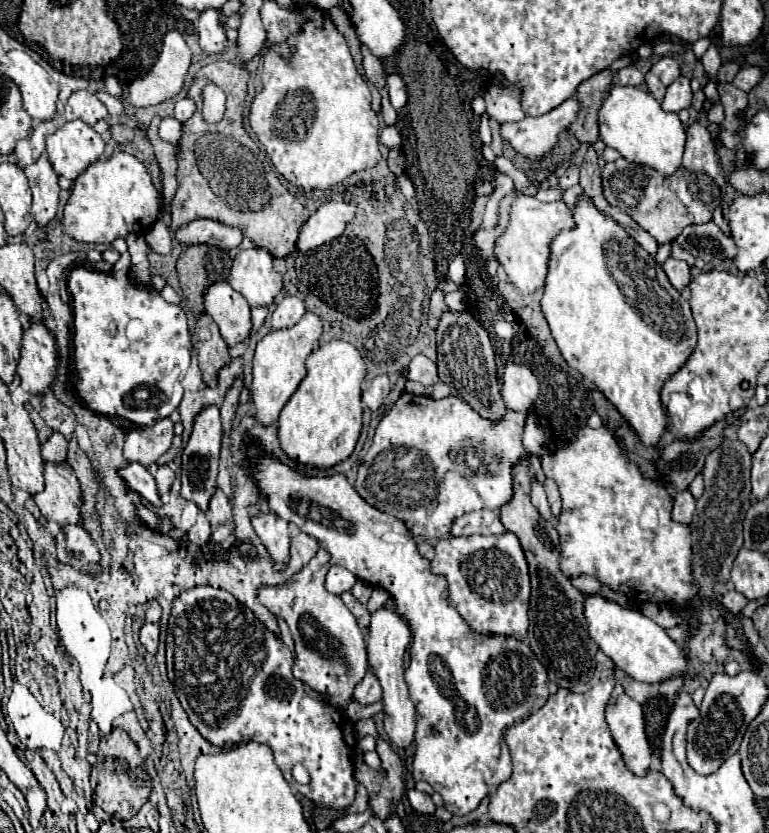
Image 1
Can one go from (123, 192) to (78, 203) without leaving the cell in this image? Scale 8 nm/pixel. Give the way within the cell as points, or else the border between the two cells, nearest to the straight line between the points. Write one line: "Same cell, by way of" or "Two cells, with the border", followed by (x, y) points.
Same cell, by way of (101, 201)

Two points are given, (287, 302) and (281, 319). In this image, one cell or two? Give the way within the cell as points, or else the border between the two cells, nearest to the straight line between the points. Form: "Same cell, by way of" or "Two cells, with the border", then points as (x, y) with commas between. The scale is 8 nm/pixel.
Same cell, by way of (285, 312)

